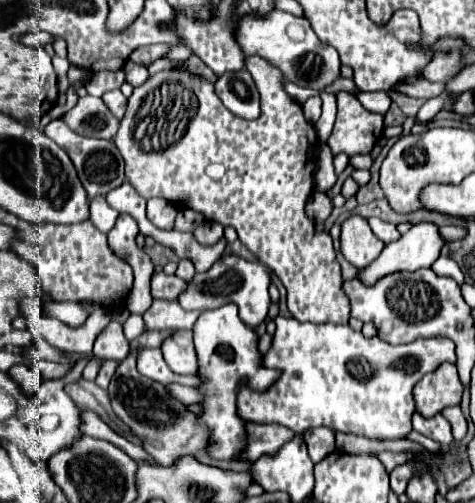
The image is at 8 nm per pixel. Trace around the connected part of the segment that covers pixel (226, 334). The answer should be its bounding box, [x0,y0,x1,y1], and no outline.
[193,304,279,460]

